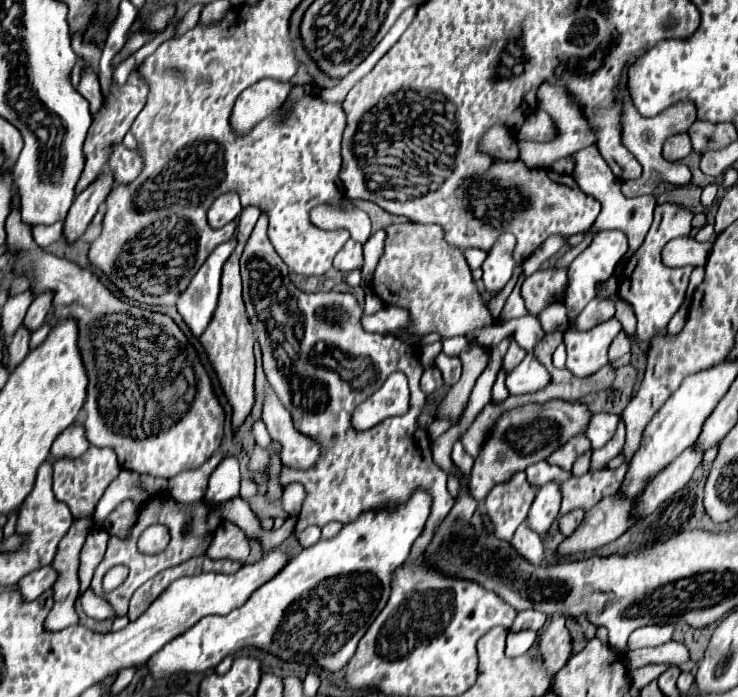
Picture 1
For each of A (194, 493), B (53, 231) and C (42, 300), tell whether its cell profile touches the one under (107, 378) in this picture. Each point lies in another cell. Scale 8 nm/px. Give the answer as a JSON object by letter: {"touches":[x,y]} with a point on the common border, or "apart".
{"A":{"touches":[194,467]},"B":{"touches":[35,241]},"C":{"touches":[44,291]}}

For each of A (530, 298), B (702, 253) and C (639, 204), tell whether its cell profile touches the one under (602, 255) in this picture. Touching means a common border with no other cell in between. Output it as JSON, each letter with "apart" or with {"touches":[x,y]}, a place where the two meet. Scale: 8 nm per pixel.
{"A":{"touches":[568,284]},"B":"apart","C":{"touches":[621,231]}}

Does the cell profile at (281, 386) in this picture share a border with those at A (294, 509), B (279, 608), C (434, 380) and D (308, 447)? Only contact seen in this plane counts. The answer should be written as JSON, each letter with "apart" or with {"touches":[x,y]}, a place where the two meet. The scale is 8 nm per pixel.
{"A":{"touches":[304,490]},"B":{"touches":[396,508]},"C":{"touches":[420,383]},"D":{"touches":[298,432]}}

